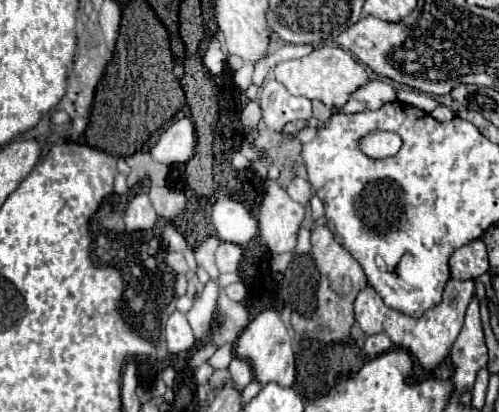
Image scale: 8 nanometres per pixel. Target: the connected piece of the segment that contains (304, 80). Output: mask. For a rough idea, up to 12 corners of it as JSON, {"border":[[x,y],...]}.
{"border":[[341,46],[275,66],[291,94],[341,108],[369,82]]}

